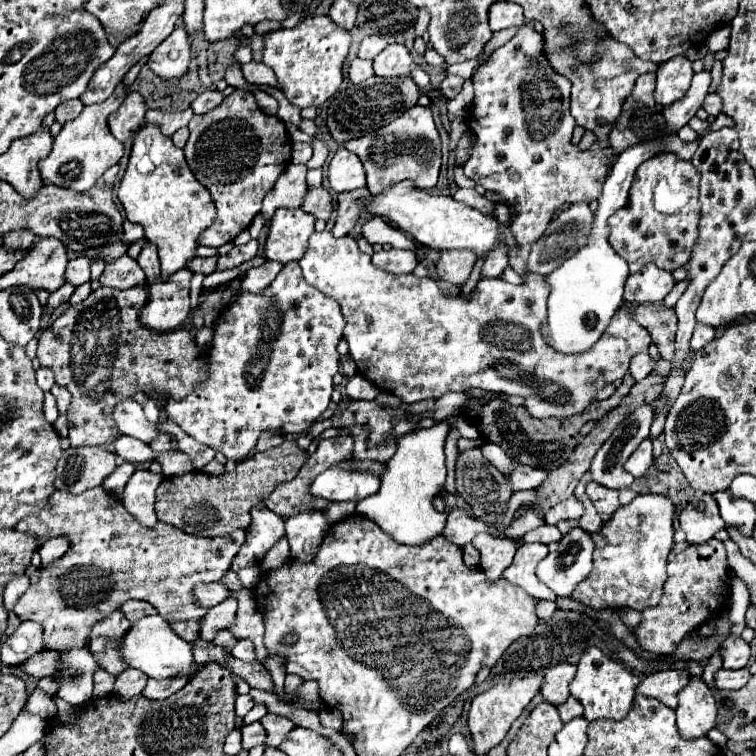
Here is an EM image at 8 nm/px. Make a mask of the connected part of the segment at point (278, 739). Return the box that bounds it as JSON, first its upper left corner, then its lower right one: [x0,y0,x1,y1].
[259,714,295,748]

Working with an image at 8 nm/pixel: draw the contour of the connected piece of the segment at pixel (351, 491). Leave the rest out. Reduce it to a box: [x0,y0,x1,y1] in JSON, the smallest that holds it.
[311,466,379,502]

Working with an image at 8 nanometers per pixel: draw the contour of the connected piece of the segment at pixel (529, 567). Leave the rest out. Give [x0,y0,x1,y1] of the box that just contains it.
[503,544,557,602]

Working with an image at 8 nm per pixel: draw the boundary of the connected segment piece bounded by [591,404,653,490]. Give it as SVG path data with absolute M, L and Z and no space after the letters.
M643 404L643 406L637 406L629 418L623 420L623 424L611 434L611 438L599 448L599 452L595 454L593 462L591 462L591 474L593 474L593 480L607 486L607 488L615 488L615 490L621 490L621 488L627 488L631 486L631 482L635 480L629 472L625 472L623 464L629 460L629 456L637 450L637 446L641 444L641 440L649 438L649 428L651 428L651 422L653 422L653 408L649 404Z

